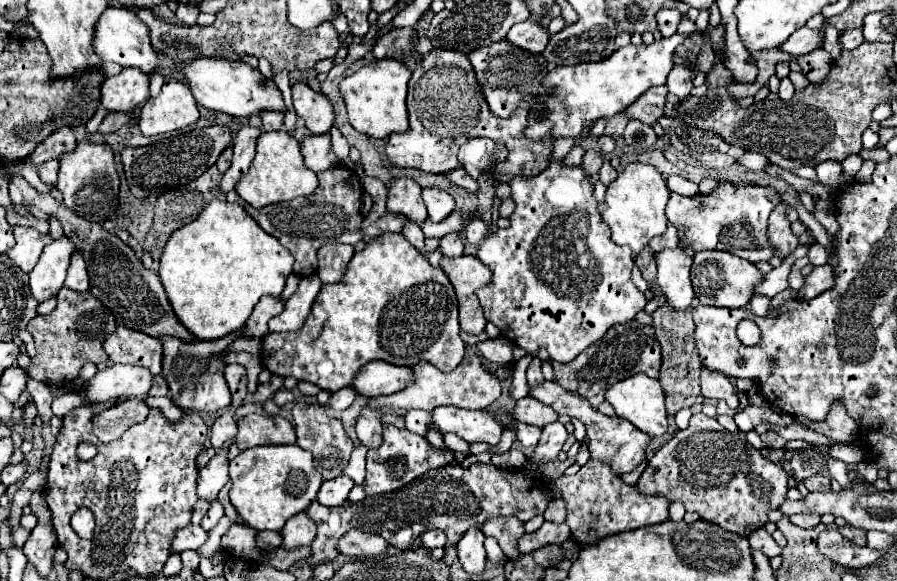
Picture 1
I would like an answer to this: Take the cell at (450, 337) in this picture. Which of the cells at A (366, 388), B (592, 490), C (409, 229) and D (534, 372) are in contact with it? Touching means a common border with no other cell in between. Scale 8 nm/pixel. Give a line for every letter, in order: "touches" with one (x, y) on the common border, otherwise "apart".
A: touches (379, 360)
B: apart
C: touches (409, 242)
D: apart

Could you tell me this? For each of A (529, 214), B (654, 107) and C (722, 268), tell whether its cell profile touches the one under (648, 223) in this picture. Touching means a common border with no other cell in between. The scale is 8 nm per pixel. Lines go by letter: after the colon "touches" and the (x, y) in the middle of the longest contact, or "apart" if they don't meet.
A: touches (611, 236)
B: apart
C: apart

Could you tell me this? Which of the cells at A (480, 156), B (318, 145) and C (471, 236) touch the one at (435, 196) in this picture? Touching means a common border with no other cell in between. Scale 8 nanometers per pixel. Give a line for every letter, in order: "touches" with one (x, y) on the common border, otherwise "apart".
A: apart
B: apart
C: apart

